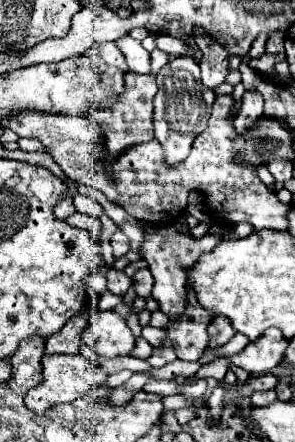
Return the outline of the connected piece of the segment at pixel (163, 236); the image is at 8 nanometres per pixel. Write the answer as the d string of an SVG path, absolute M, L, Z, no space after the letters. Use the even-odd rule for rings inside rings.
M143 225L145 237L141 245L141 257L147 261L151 273L153 273L153 297L159 301L159 309L169 317L177 319L177 315L185 309L185 283L187 283L187 271L197 263L197 259L209 251L213 251L215 245L221 243L223 235L205 235L203 239L193 239L181 231L177 231L175 225Z

